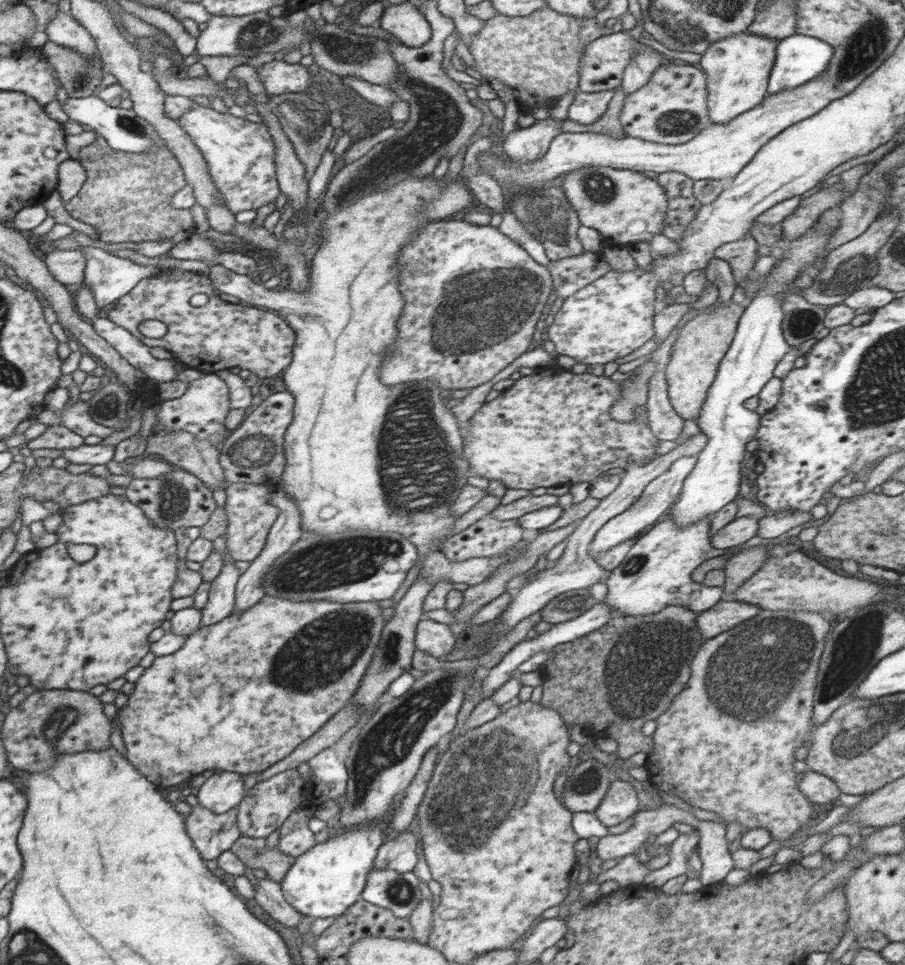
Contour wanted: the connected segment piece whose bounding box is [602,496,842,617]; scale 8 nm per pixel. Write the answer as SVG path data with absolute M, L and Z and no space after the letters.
M838 496L829 499L826 504L828 514L823 519L797 526L775 539L763 539L755 536L742 545L732 547L726 554L723 554L722 550L714 549L711 546L710 518L704 518L700 522L690 523L688 526L680 528L680 526L676 526L676 522L671 518L665 517L649 528L647 534L644 534L640 540L635 542L624 561L611 572L607 581L608 593L602 604L613 608L615 616L622 617L654 614L672 605L679 605L697 613L704 612L718 604L723 598L724 584L722 587L708 587L693 582L692 572L698 566L710 558L721 555L726 556L727 561L746 548L768 544L779 546L780 542L790 537L799 536L803 529L809 527L820 528L835 513L841 499Z

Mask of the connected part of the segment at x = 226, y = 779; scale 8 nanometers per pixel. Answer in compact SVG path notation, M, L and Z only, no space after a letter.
M224 770L221 774L214 773L199 787L193 802L214 814L224 814L241 805L240 800L245 798L244 792L246 790L240 773Z

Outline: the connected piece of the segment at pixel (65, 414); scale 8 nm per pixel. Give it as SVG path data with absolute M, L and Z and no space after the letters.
M82 399L71 406L64 407L57 414L60 416L60 425L69 428L82 438L100 436L105 439L115 431L114 427L110 428L94 422L89 413L89 403Z

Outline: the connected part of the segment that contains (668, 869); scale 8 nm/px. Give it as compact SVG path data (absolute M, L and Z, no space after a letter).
M688 833L679 835L678 838L667 848L670 860L664 867L650 871L644 883L652 883L661 887L668 879L676 878L687 873L690 868L687 862L688 853L699 844L699 834Z

